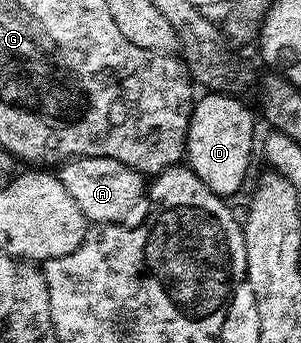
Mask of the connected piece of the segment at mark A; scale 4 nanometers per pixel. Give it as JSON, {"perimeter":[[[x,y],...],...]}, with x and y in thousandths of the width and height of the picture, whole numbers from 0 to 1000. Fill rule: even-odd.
{"perimeter":[[[269,452],[259,464],[229,464],[193,490],[189,507],[203,539],[229,560],[229,574],[256,586],[279,641],[316,647],[316,656],[359,650],[419,653],[432,627],[485,618],[495,603],[492,536],[472,499],[449,496],[425,475],[405,475],[362,458]]]}

